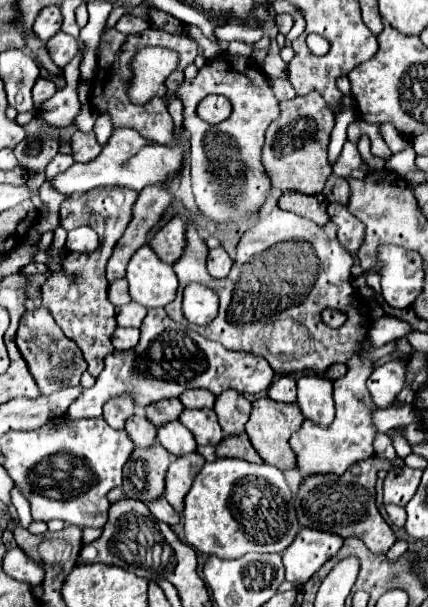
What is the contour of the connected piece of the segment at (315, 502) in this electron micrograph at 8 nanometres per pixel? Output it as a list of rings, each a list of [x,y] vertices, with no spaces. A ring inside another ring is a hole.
[[[371,456],[369,460],[361,460],[359,464],[347,468],[343,476],[309,476],[307,480],[301,482],[295,498],[299,524],[303,528],[319,528],[323,532],[335,532],[341,538],[355,536],[363,540],[373,554],[385,554],[393,546],[395,534],[377,510],[375,480],[377,472],[387,466],[389,466],[387,460]]]

